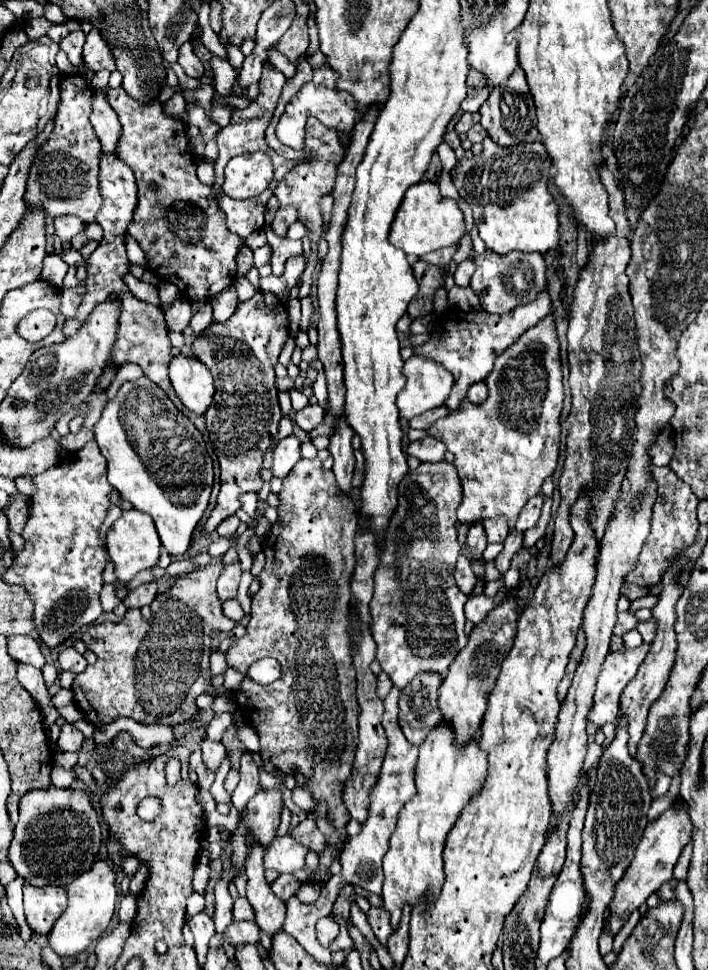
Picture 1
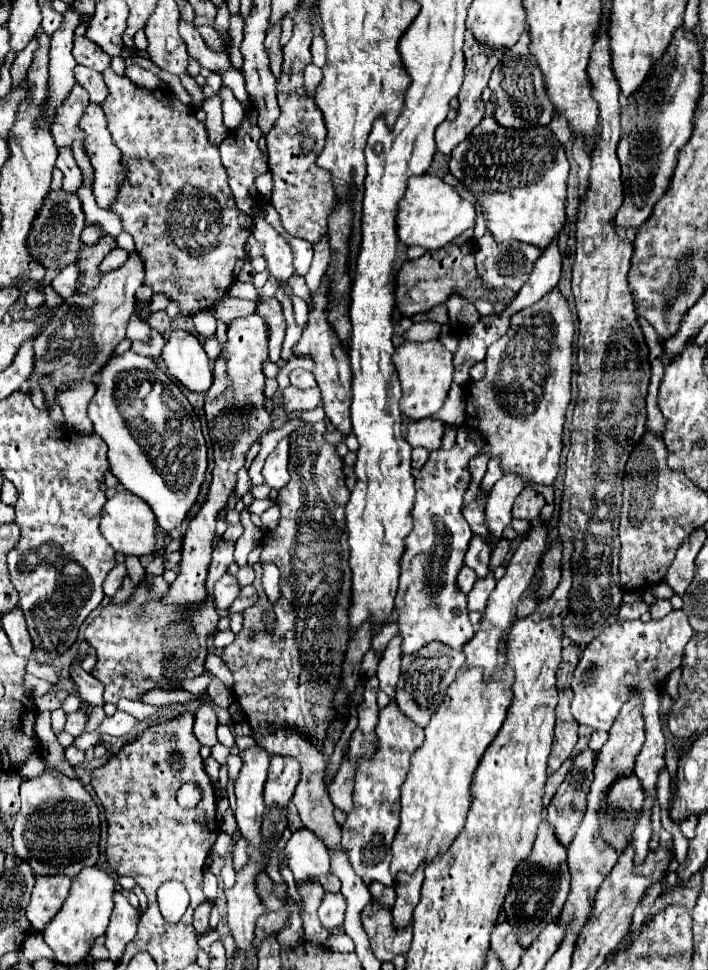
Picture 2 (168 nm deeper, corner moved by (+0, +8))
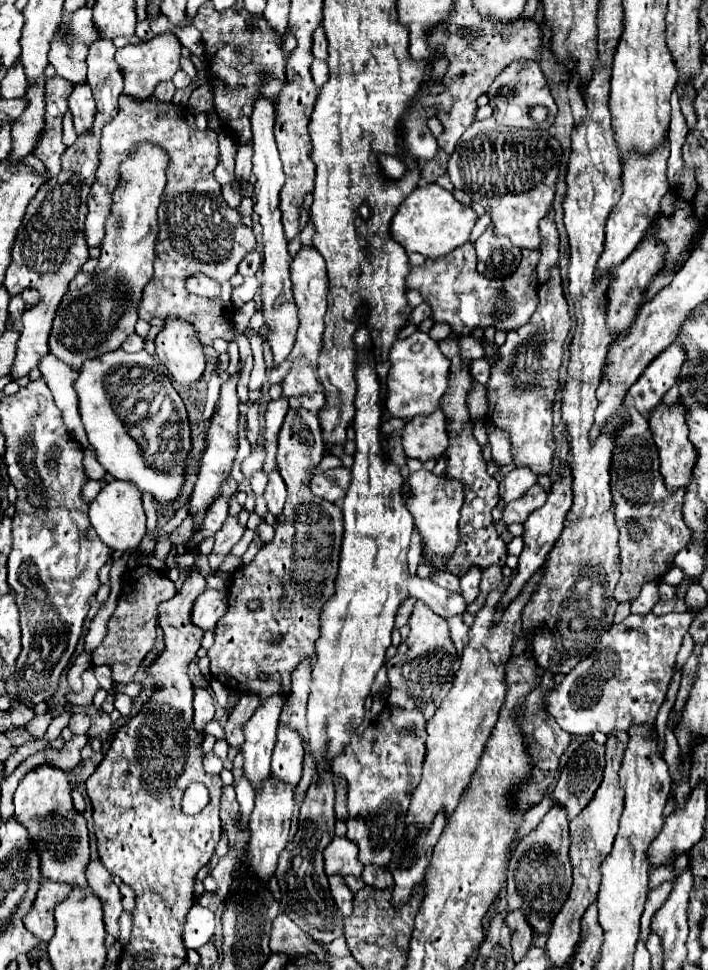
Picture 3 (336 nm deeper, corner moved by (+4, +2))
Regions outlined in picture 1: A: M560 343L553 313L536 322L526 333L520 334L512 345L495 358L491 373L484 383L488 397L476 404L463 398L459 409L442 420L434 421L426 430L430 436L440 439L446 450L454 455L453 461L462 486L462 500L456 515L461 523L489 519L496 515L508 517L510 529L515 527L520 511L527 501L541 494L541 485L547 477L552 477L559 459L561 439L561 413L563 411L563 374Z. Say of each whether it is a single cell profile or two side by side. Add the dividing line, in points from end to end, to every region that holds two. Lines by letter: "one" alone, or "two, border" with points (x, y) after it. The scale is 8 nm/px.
A: one

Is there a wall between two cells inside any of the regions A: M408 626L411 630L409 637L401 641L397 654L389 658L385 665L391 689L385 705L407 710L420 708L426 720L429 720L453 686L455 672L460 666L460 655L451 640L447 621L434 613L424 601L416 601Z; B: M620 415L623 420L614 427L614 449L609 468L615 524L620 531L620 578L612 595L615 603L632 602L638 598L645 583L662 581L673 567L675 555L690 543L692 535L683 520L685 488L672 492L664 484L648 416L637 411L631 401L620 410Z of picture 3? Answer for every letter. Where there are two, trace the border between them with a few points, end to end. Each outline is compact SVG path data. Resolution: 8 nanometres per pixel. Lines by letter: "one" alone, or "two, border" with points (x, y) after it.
A: one
B: one

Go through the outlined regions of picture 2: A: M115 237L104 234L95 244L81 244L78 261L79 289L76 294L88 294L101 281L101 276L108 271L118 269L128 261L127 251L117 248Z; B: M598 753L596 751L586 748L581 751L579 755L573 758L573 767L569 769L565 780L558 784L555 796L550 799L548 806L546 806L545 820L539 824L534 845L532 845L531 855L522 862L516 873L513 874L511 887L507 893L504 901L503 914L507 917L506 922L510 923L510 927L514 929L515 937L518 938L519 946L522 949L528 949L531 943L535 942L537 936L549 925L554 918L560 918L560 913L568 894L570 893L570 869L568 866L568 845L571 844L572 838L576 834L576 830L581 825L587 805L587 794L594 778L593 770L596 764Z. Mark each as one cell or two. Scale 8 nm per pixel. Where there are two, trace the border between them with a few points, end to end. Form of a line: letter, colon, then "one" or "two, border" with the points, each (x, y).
A: two, border (116, 248), (113, 248), (99, 264), (99, 269), (103, 273)
B: two, border (546, 819), (546, 822), (553, 829), (554, 836), (566, 848)

